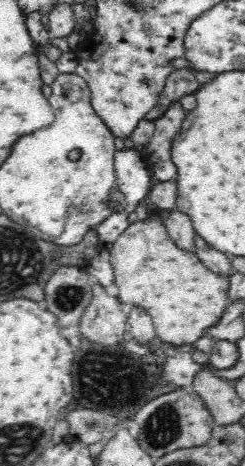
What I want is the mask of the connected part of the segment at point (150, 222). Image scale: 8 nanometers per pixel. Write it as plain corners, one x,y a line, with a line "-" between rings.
162,216
137,220
129,225
129,228
111,244
110,262
114,271
114,283
112,290
117,293
121,305
127,301
133,307
145,309
155,323
157,340
162,340
173,345
192,344
203,337
205,329
215,325
228,306
227,289
229,278
219,277
211,273
195,255
181,250
171,240

